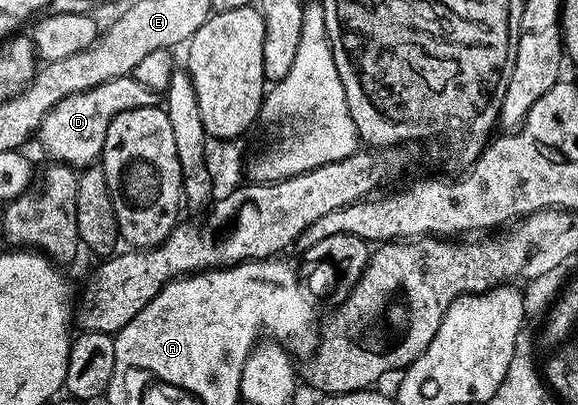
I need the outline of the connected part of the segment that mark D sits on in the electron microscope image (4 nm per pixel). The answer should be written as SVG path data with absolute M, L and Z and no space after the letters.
M134 74L113 77L113 81L105 81L93 89L73 93L62 99L41 121L37 140L51 154L52 160L76 169L90 167L102 156L105 133L109 133L109 125L113 117L117 117L117 113L142 107L157 107L160 103L160 92L141 85L141 81L137 81Z

